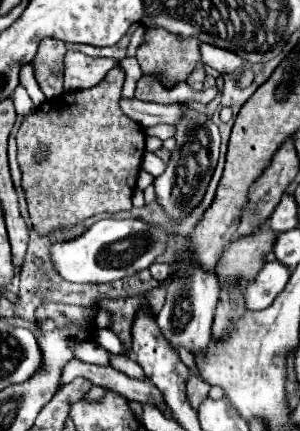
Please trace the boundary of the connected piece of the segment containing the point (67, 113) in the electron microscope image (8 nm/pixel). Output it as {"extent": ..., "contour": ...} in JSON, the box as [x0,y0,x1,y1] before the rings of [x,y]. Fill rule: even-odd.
{"extent":[16,67,146,235],"contour":[[[114,67],[98,85],[72,93],[66,91],[54,99],[44,101],[34,111],[34,115],[24,117],[16,135],[18,165],[22,171],[22,189],[32,213],[30,221],[38,235],[48,235],[56,229],[70,229],[96,213],[118,213],[132,209],[132,193],[144,155],[146,135],[142,125],[132,121],[120,109],[120,91],[124,79],[123,70]],[[40,151],[46,153],[42,161],[36,159]]]}

